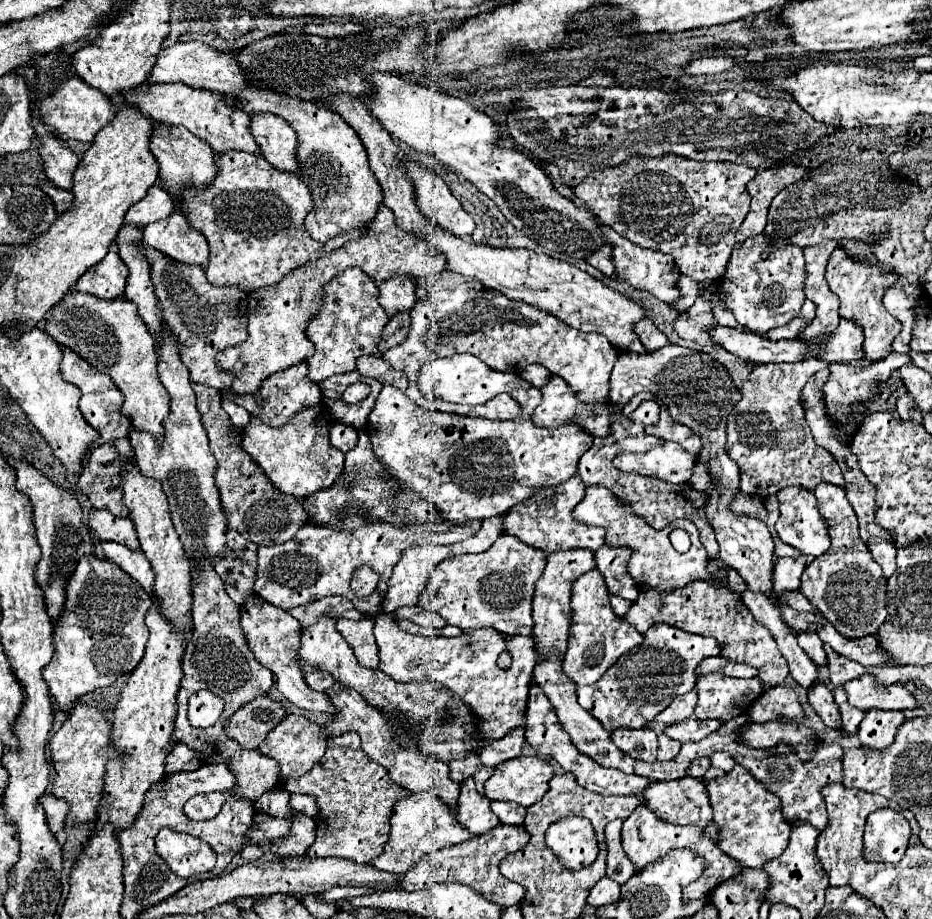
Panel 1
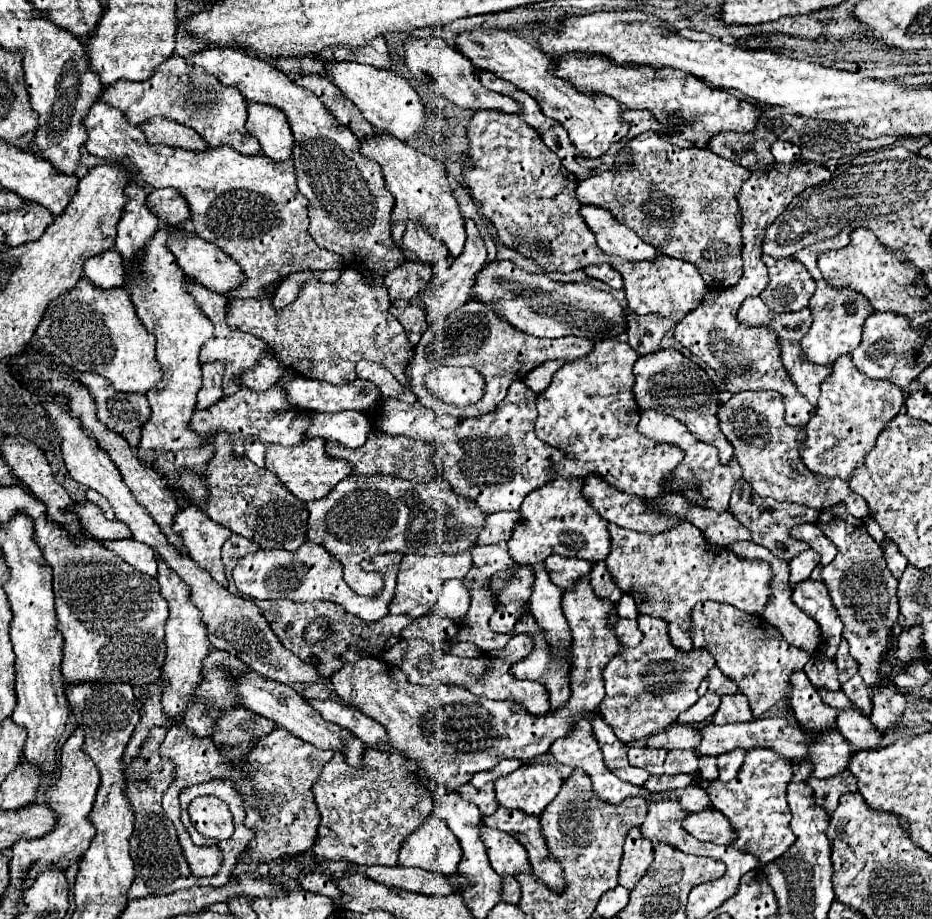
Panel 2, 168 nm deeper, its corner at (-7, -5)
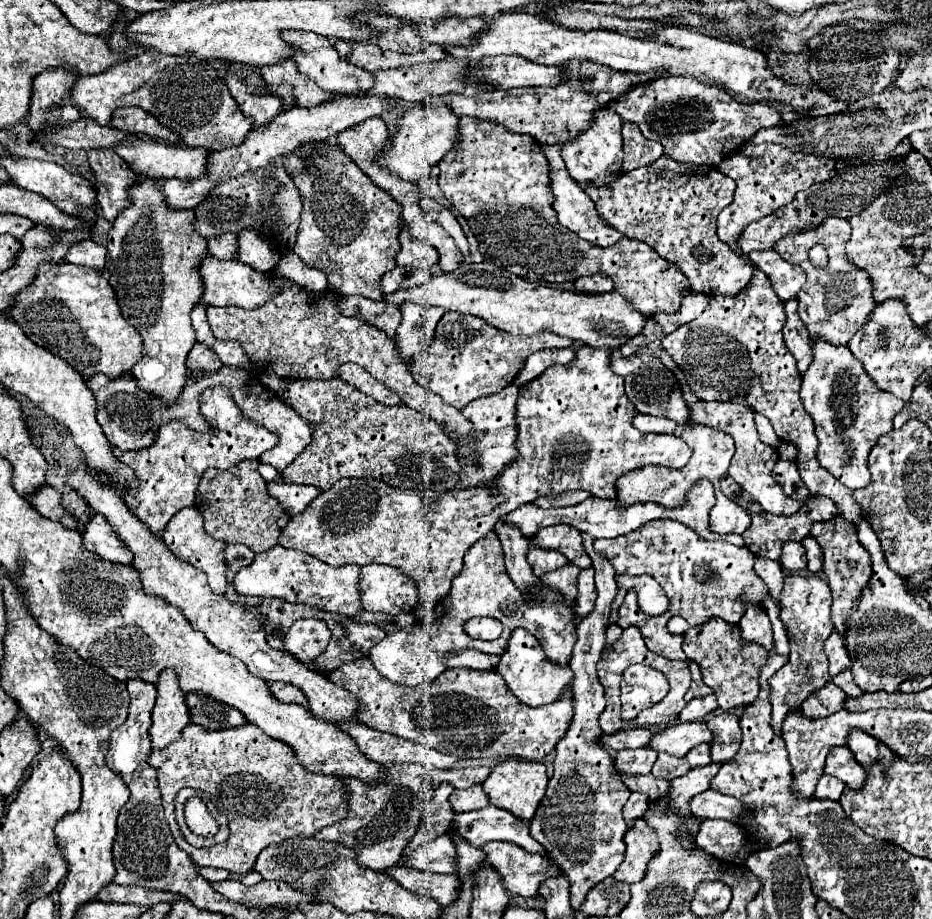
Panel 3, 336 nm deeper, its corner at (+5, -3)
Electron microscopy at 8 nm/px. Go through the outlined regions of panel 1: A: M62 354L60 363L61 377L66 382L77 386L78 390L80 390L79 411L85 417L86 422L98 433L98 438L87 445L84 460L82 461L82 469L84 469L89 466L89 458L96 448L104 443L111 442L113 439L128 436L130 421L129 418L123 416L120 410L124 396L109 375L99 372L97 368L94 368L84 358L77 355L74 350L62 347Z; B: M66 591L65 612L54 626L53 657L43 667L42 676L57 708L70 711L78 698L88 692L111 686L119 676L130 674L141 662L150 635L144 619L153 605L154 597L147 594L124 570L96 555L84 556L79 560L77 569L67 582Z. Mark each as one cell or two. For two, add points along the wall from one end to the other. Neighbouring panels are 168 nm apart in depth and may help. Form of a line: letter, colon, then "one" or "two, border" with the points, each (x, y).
A: one
B: one

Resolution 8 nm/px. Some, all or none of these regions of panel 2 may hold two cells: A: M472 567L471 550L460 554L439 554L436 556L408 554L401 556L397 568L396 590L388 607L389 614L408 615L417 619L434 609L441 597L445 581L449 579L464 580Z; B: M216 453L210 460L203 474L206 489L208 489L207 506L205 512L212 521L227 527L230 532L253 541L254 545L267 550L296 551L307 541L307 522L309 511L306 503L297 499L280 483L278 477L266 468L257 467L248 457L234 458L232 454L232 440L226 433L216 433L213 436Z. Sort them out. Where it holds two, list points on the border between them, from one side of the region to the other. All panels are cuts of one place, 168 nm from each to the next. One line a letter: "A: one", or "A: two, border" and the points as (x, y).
A: one
B: one

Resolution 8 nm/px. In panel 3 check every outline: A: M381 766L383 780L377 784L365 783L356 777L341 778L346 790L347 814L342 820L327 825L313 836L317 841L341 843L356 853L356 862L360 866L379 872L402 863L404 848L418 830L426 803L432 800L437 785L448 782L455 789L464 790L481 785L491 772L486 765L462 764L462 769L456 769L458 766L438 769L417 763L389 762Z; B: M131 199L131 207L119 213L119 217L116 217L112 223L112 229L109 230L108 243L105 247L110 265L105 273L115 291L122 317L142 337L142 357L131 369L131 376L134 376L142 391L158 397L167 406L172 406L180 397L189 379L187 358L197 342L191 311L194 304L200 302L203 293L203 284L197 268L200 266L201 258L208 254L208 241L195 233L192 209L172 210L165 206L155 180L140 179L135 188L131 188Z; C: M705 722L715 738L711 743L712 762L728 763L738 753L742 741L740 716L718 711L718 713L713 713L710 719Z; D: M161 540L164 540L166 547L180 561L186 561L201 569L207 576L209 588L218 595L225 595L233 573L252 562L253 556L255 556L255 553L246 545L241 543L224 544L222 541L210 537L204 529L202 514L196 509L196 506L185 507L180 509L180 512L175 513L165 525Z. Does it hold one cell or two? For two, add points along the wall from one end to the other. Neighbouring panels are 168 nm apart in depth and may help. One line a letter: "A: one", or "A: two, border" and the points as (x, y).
A: one
B: one
C: one
D: two, border (225, 544), (221, 554), (228, 580)

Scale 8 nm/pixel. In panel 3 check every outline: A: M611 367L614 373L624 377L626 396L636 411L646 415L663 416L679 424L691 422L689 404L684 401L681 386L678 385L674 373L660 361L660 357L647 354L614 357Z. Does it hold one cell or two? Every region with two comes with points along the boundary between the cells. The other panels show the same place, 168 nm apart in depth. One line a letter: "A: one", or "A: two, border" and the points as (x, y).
A: one

